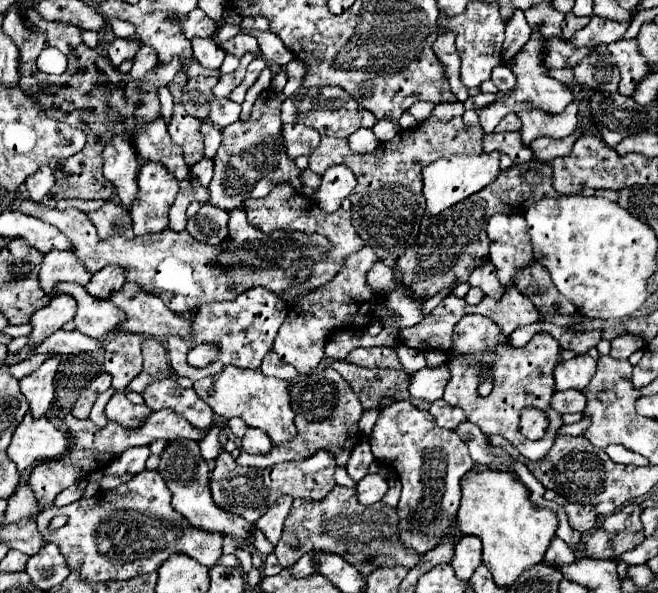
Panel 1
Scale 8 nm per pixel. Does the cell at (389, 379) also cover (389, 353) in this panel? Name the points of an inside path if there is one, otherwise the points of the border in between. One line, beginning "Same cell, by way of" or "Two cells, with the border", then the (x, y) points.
Two cells, with the border (345, 359), (349, 363), (357, 364), (358, 366), (363, 366), (364, 368), (369, 369), (403, 369)

